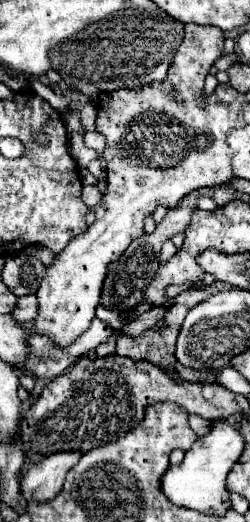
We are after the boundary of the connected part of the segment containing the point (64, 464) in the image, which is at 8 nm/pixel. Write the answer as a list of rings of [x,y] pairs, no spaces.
[[[68,450],[68,452],[56,452],[44,460],[40,460],[40,464],[30,466],[24,472],[22,478],[22,496],[24,498],[36,498],[40,502],[54,498],[64,484],[66,472],[80,460],[82,452],[80,450]]]

